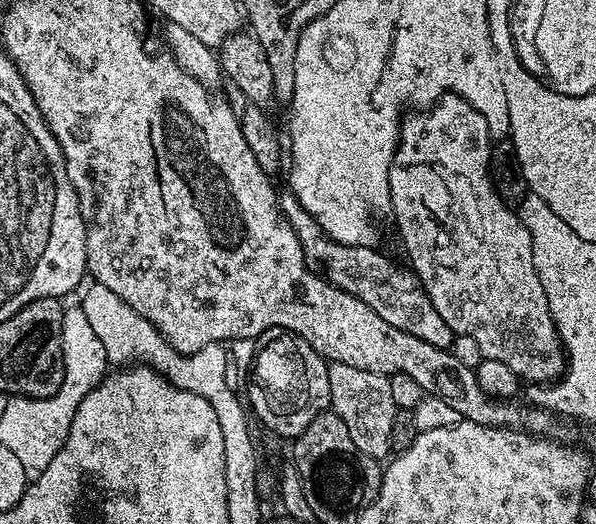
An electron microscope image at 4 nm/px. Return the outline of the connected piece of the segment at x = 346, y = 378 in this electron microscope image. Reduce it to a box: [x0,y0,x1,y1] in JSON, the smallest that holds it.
[327,362,400,460]

